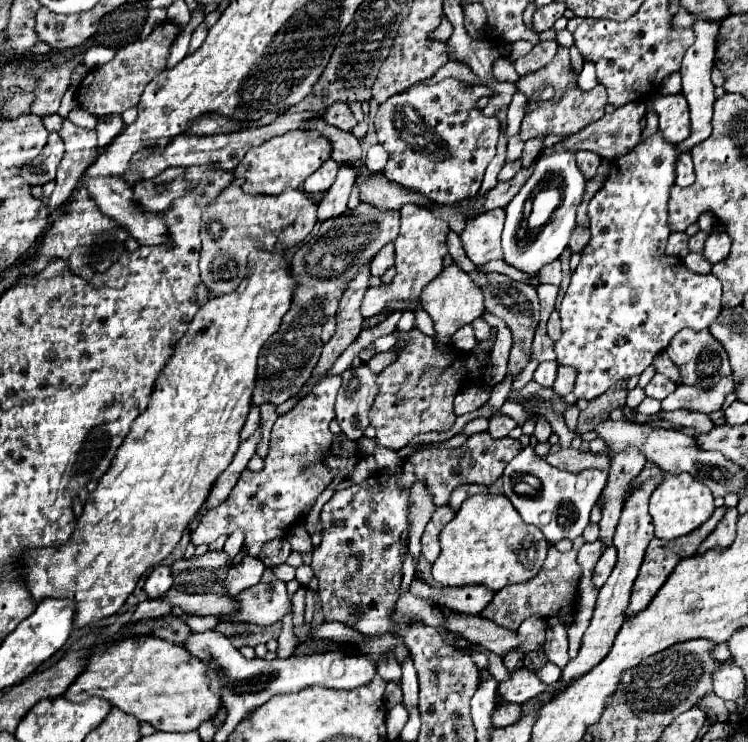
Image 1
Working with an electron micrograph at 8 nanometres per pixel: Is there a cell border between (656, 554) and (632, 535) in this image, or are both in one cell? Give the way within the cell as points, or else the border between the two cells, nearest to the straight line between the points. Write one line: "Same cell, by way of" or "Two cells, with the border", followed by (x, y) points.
Two cells, with the border (627, 616), (626, 610), (630, 603), (634, 580), (638, 577), (648, 544), (655, 537)

